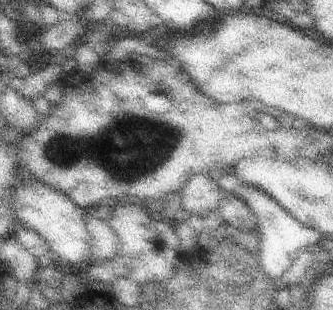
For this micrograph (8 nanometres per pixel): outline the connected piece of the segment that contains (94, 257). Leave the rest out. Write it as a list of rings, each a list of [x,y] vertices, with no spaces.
[[[88,212],[85,221],[87,222],[87,231],[89,231],[89,237],[91,237],[91,261],[88,265],[94,261],[107,260],[111,257],[115,257],[117,249],[119,249],[119,239],[115,235],[115,231],[111,229],[108,220],[97,218],[94,213]]]

